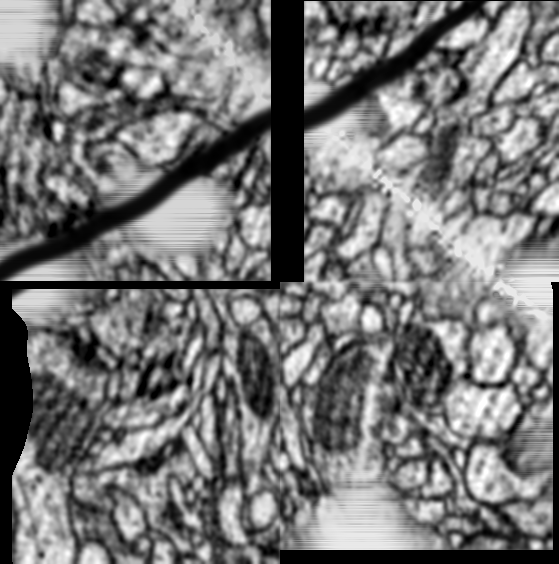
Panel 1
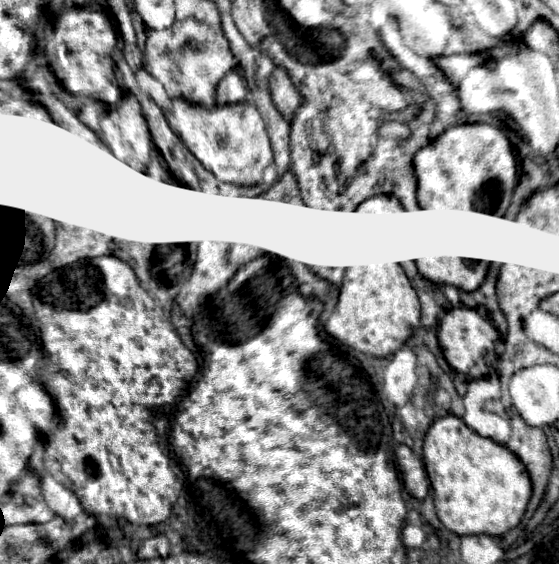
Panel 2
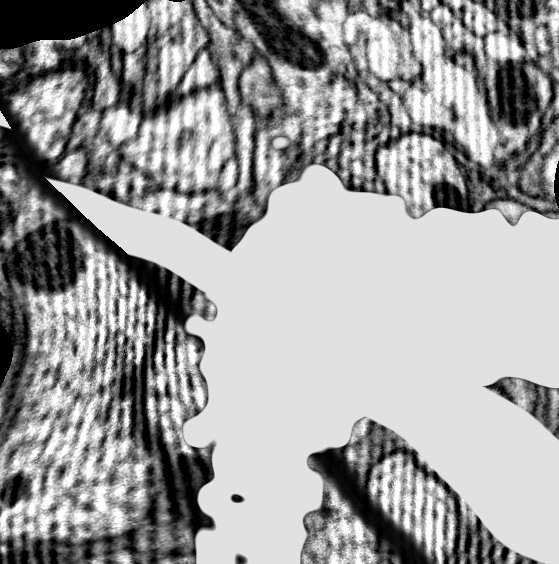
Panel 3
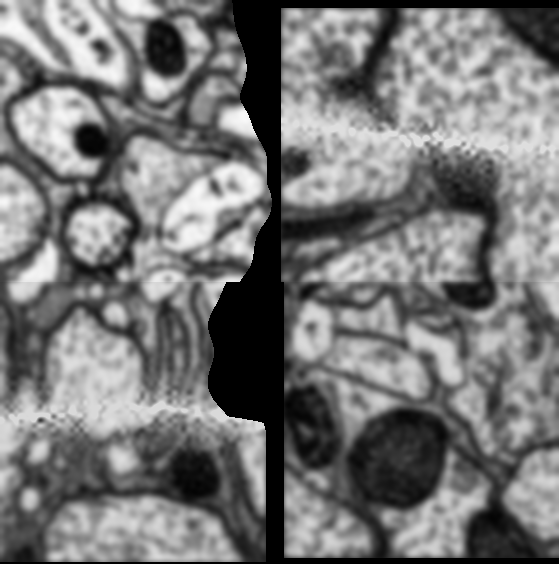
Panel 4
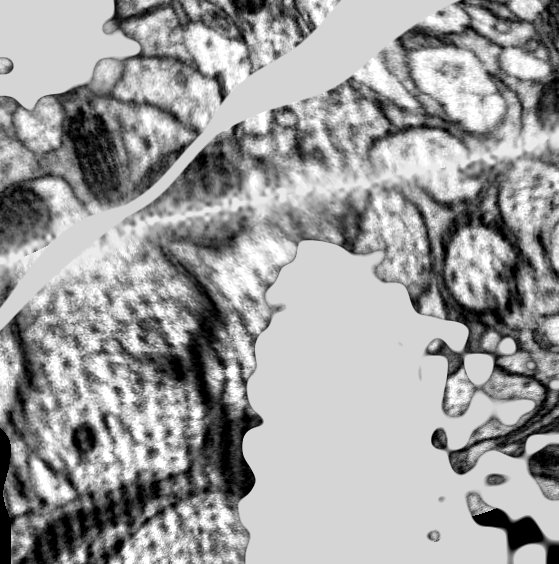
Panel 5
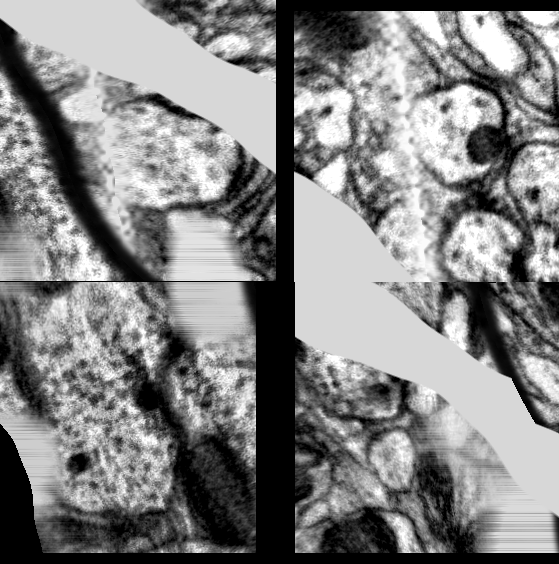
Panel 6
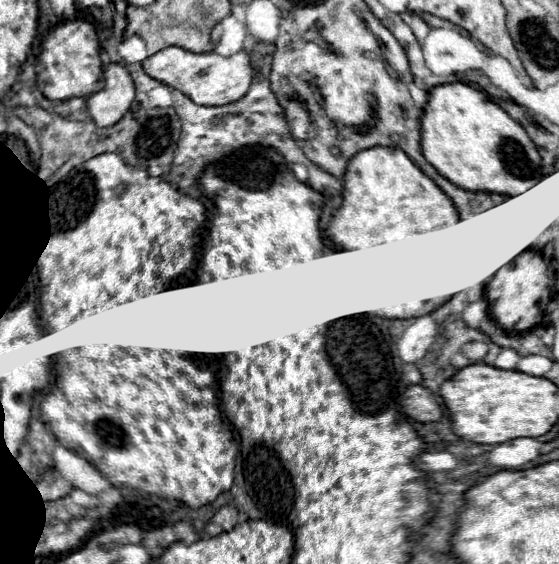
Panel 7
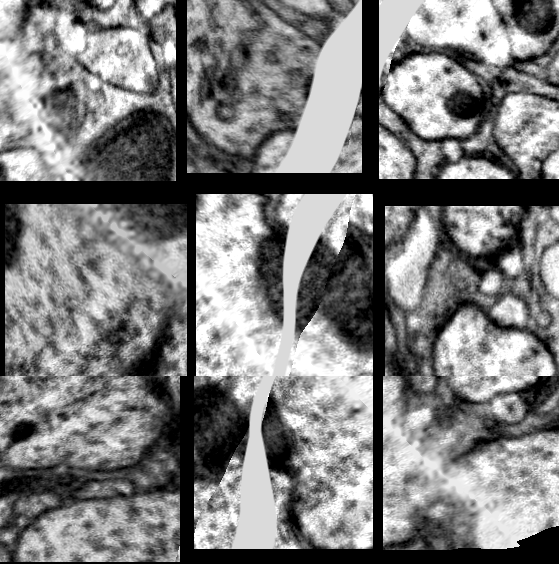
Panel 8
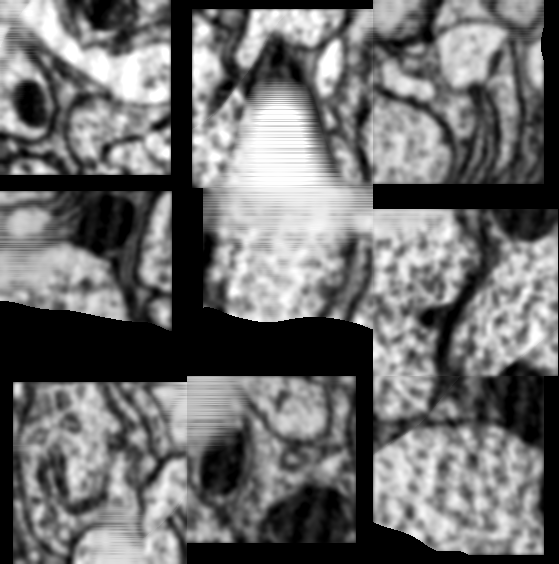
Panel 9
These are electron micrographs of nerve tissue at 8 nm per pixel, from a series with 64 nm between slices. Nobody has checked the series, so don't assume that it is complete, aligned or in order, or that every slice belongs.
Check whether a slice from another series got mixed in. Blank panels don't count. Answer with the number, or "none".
1

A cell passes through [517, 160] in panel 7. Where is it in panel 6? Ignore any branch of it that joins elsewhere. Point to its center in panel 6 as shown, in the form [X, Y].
[460, 132]

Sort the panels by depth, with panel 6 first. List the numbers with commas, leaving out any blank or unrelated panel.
6, 5, 4, 8, 3, 2, 9, 7

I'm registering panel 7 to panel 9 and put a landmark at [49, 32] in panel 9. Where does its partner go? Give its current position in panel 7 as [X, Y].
[511, 85]

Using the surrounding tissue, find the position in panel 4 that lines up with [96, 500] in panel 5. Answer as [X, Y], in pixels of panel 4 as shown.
[303, 215]

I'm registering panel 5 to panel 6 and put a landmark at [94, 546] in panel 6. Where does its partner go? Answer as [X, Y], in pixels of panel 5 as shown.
[109, 528]

